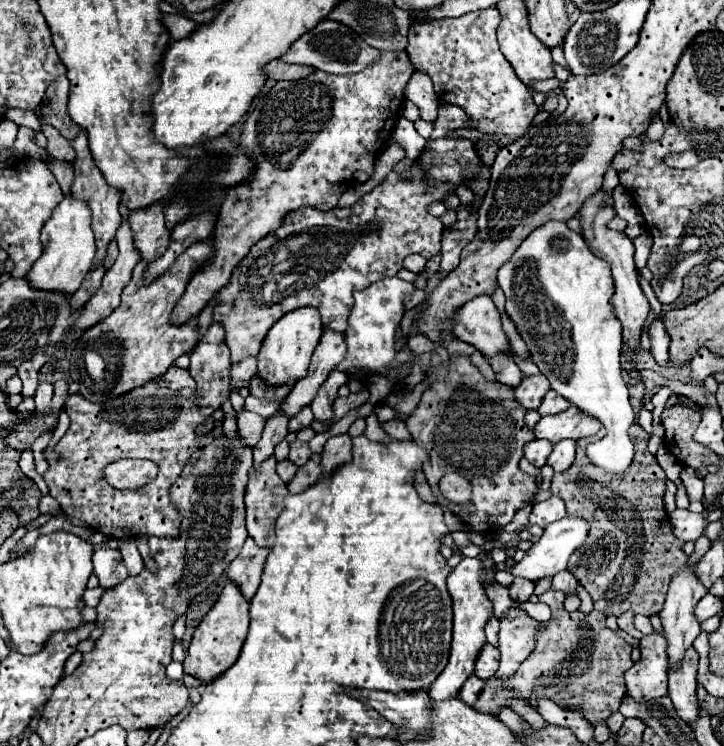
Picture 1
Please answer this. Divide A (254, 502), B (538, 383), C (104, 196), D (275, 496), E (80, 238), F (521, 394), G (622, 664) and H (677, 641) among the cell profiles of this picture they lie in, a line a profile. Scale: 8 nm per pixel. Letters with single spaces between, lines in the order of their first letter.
A D
B F
C
E
G
H

